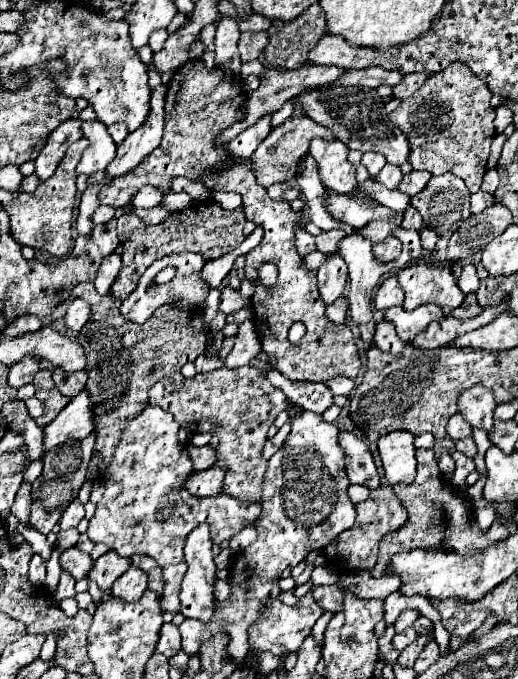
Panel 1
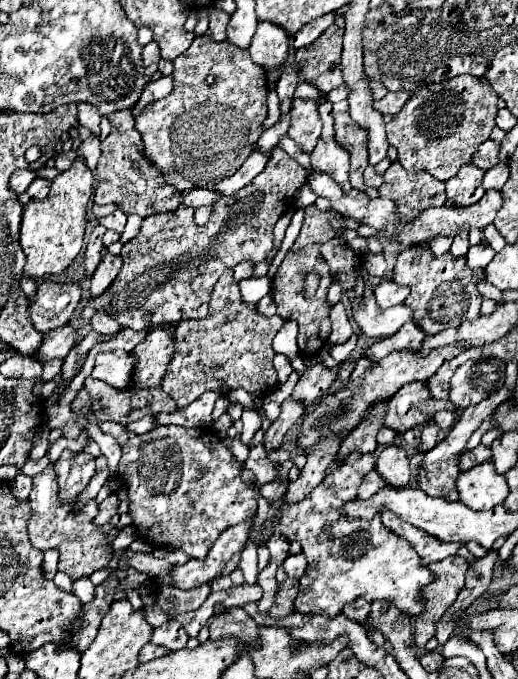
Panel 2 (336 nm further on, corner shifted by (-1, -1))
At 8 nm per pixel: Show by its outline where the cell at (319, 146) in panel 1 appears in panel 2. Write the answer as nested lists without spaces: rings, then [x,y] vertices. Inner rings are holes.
[[[349,113],[335,115],[335,139],[351,153],[349,179],[355,189],[367,189],[363,181],[363,171],[369,165],[367,157],[367,131],[359,127]]]

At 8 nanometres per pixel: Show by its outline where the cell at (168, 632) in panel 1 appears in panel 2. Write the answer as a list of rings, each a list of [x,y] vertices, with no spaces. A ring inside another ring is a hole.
[[[147,643],[147,645],[143,645],[143,649],[139,651],[139,663],[147,663],[147,661],[157,659],[157,657],[163,657],[163,655],[167,655],[167,653],[169,653],[169,651],[167,651],[165,647]]]

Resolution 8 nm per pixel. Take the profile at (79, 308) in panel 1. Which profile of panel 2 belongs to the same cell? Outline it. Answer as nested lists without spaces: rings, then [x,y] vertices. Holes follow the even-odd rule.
[[[97,311],[97,313],[93,315],[91,325],[93,325],[93,329],[95,329],[97,333],[101,333],[101,335],[113,335],[113,333],[121,331],[121,325],[119,325],[113,317],[109,317],[107,313],[103,313],[103,311]]]

